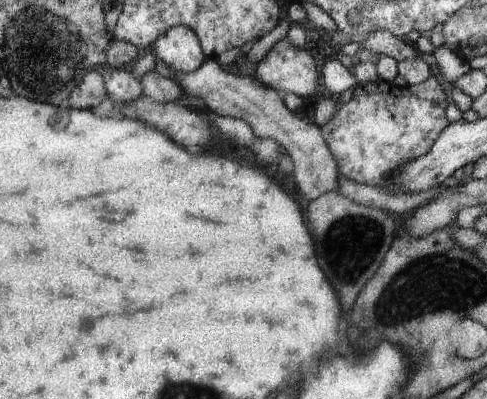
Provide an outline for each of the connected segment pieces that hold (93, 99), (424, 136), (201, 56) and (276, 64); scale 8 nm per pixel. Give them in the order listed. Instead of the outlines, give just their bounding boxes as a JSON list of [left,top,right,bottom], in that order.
[[70,69,107,110],[319,77,450,189],[153,24,207,72],[254,39,322,98]]

